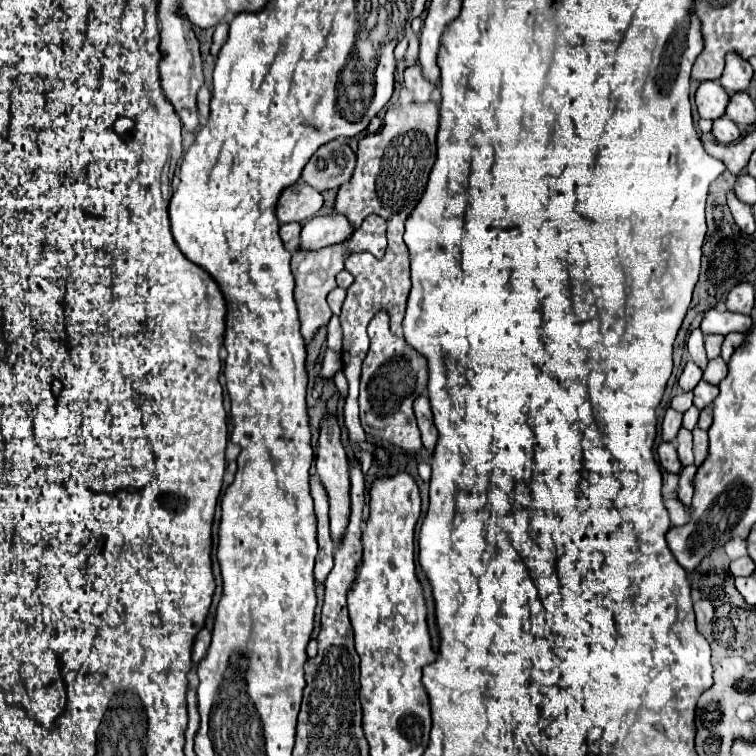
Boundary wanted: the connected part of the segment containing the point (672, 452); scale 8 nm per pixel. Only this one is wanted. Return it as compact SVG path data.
M662 442L658 446L658 458L660 458L660 464L666 472L672 472L672 474L680 474L682 472L682 464L678 460L678 454L676 454L676 446L672 442Z

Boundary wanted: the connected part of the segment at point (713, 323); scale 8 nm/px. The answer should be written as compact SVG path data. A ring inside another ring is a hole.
M716 308L708 310L704 314L704 320L702 320L702 326L700 330L704 334L730 334L730 332L742 332L746 334L748 330L752 328L752 318L750 316L744 316L744 314L734 314L734 312L720 312Z

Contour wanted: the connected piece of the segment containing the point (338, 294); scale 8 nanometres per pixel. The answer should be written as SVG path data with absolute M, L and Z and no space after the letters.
M334 288L330 294L328 294L328 304L332 308L332 312L336 314L336 310L340 312L340 306L342 306L342 300L346 296L346 290L344 288Z

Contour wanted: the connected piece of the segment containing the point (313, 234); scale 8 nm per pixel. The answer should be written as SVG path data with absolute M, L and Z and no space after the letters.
M328 212L324 216L314 216L302 228L300 246L304 250L320 250L324 246L334 246L344 242L354 234L350 220L344 214Z

